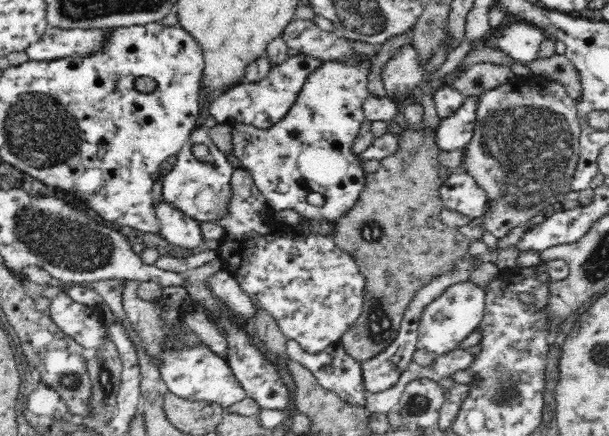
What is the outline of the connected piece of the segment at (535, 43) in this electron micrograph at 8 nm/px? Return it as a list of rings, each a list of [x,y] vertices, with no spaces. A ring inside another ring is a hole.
[[[512,21],[504,28],[497,27],[488,39],[491,46],[499,47],[509,57],[518,62],[527,63],[538,59],[544,32],[529,22]]]

